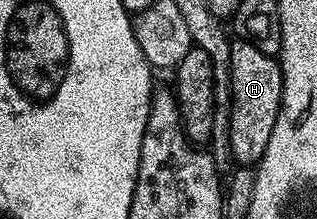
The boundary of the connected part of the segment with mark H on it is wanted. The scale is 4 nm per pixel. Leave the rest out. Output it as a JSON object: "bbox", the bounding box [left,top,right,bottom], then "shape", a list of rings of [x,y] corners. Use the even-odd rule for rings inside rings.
{"bbox":[230,39,282,167],"shape":[[[241,39],[230,42],[230,155],[239,166],[254,167],[268,147],[276,115],[282,102],[282,66],[278,57],[269,57]]]}

